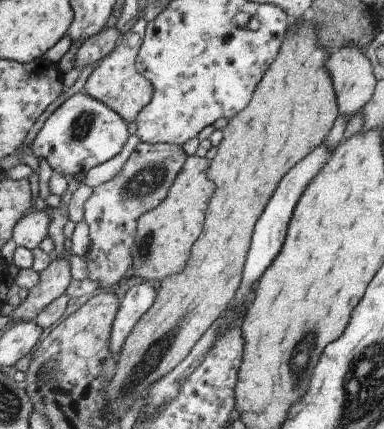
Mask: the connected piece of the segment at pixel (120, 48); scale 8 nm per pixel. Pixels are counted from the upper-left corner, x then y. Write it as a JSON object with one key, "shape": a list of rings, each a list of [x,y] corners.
{"shape":[[[146,17],[140,19],[128,30],[124,36],[121,36],[114,51],[106,55],[98,67],[90,74],[83,90],[92,98],[103,102],[114,112],[117,112],[127,123],[135,122],[138,113],[144,108],[154,96],[152,83],[137,71],[135,62],[140,52],[140,47],[145,37],[145,30],[148,24]]]}

